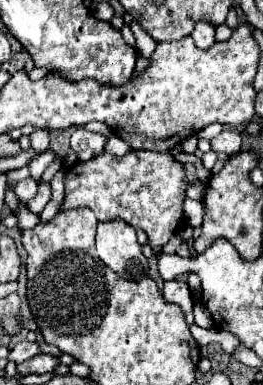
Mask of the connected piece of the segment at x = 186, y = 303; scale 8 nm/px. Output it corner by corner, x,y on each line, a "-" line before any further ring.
169,280
165,282
163,286
163,298
167,302
173,302
177,306
181,306
183,314
185,314
185,320
189,326
194,324
193,313
193,298
191,298
191,290
189,290
189,284
183,282
183,280

